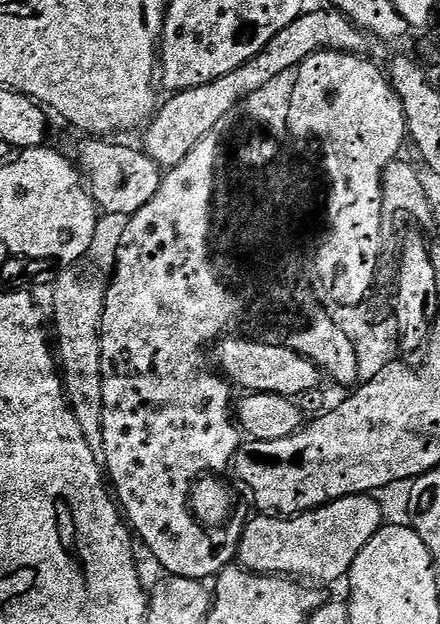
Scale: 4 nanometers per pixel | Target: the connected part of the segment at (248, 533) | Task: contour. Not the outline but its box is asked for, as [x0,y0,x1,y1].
[237,494,384,584]

